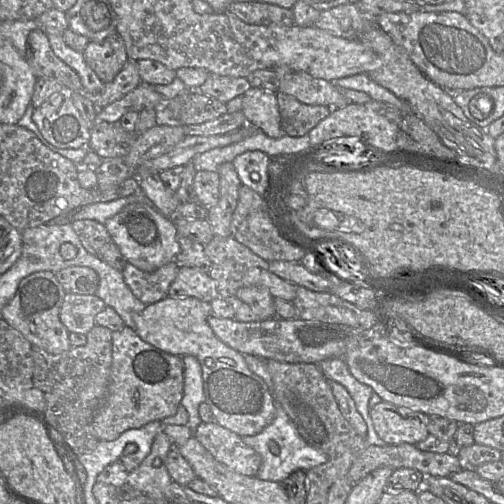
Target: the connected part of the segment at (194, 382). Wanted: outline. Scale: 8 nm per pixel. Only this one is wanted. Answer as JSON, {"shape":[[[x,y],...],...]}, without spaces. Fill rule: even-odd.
{"shape":[[[188,355],[182,357],[184,364],[184,391],[181,405],[189,415],[187,426],[194,431],[202,423],[199,415],[199,405],[205,401],[201,365],[197,358]]]}

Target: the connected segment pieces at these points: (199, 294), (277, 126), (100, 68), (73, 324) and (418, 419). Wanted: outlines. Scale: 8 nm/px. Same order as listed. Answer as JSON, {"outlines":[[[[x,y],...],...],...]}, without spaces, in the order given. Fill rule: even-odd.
{"outlines":[[[[180,267],[175,280],[169,287],[168,296],[172,298],[194,297],[211,302],[219,296],[215,281],[199,269]]],[[[250,88],[242,95],[242,113],[247,125],[260,129],[270,138],[285,134],[281,126],[276,93],[262,88]]],[[[113,34],[103,41],[90,41],[84,52],[85,61],[106,84],[114,80],[129,61],[124,40]]],[[[67,293],[59,318],[69,332],[86,335],[96,325],[96,315],[105,307],[104,301],[96,295]]],[[[382,401],[371,410],[371,418],[378,436],[389,445],[416,445],[428,435],[430,415]]]]}

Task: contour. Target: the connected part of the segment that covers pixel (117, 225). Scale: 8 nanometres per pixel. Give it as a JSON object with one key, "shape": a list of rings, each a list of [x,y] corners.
{"shape":[[[127,205],[104,225],[127,262],[142,271],[153,272],[173,262],[180,251],[175,223],[162,215],[153,205]]]}

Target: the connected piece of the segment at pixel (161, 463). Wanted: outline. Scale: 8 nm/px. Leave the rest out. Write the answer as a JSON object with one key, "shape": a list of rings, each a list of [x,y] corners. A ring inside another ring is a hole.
{"shape":[[[165,432],[154,438],[150,454],[127,478],[127,484],[154,499],[165,499],[164,491],[172,479],[167,471],[166,458],[173,448]]]}

